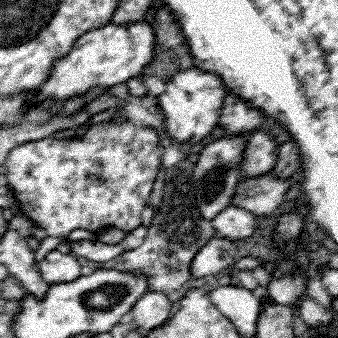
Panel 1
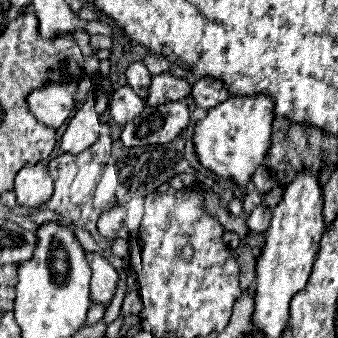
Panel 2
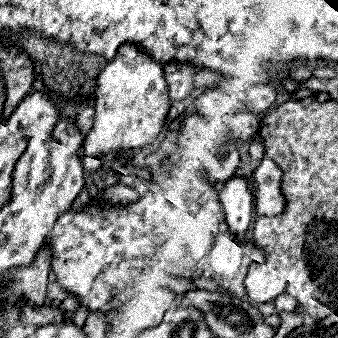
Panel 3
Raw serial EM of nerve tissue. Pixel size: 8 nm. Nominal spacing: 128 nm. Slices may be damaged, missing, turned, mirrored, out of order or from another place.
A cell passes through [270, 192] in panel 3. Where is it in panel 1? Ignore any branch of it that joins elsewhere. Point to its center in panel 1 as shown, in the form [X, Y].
[242, 308]

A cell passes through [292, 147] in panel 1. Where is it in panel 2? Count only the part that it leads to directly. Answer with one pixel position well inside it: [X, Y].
[155, 64]

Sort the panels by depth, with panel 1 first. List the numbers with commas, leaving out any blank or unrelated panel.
1, 2, 3

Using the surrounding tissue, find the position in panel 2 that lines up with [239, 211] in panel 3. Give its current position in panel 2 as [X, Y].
[72, 146]

